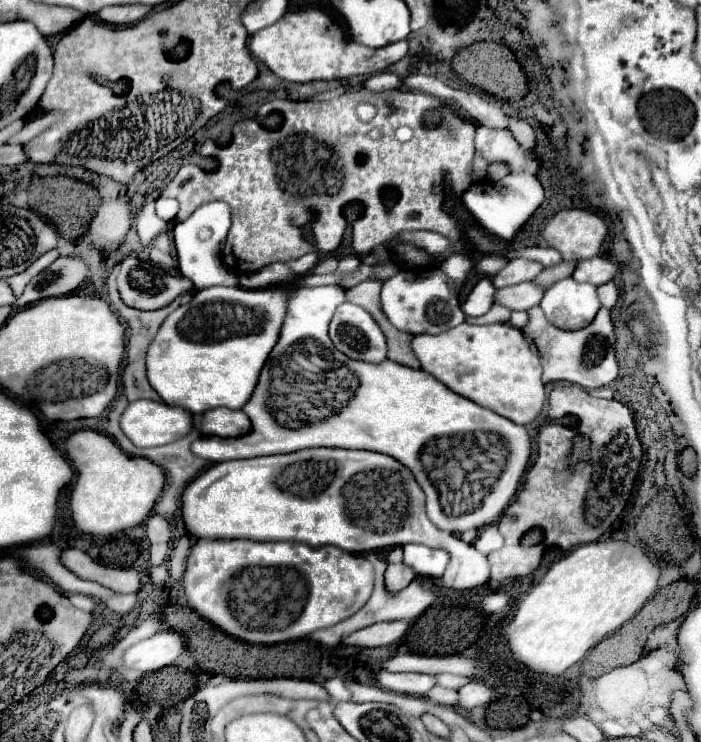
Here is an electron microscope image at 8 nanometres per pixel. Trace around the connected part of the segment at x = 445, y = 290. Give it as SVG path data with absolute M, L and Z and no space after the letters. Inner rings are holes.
M439 268L429 270L429 278L411 272L399 272L393 278L385 280L381 290L381 304L389 322L397 330L409 334L441 334L465 320L465 314L459 308L455 282ZM427 306L429 306L429 316L427 316Z

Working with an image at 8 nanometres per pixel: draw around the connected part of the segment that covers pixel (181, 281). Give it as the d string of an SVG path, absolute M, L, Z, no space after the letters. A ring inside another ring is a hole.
M129 256L121 262L121 272L119 272L119 292L121 298L127 306L131 308L139 308L139 310L159 310L167 304L171 304L177 296L189 292L193 288L193 282L181 276L173 276L165 270L161 270L159 266L155 266L153 262L143 262L135 256Z

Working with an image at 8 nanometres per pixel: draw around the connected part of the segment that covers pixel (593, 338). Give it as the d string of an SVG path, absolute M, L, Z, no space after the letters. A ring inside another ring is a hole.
M539 306L529 310L529 324L523 328L523 334L529 342L535 342L539 360L543 364L543 382L573 382L583 388L601 388L611 384L619 374L619 364L615 358L615 328L611 322L611 312L601 308L595 316L595 322L583 330L567 332L551 326Z

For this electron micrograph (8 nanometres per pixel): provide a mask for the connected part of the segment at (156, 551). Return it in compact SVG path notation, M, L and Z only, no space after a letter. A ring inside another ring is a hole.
M153 544L151 546L151 564L153 566L159 566L159 564L163 564L163 560L165 560L165 556L167 556L167 544Z

